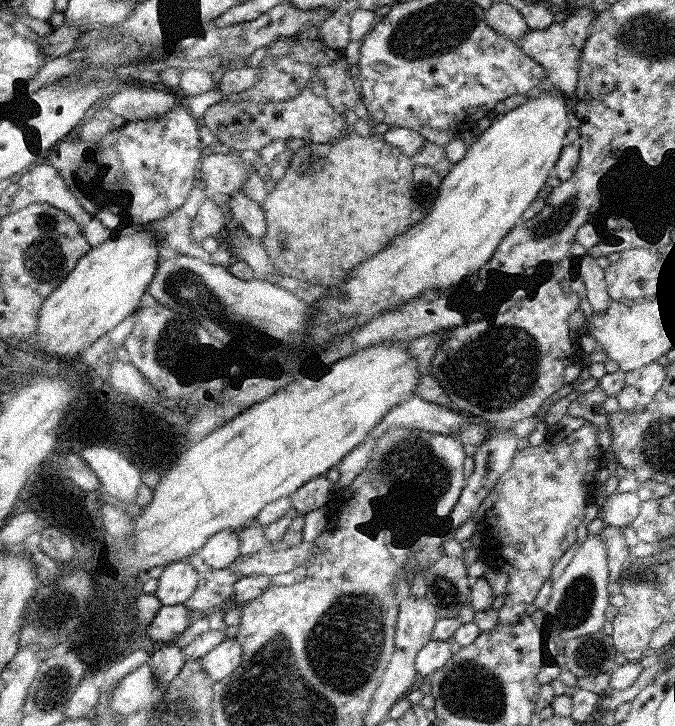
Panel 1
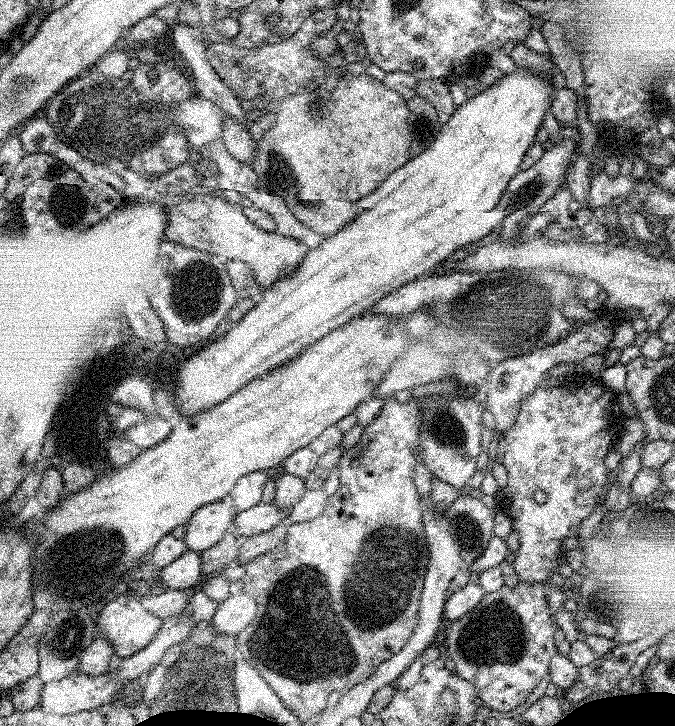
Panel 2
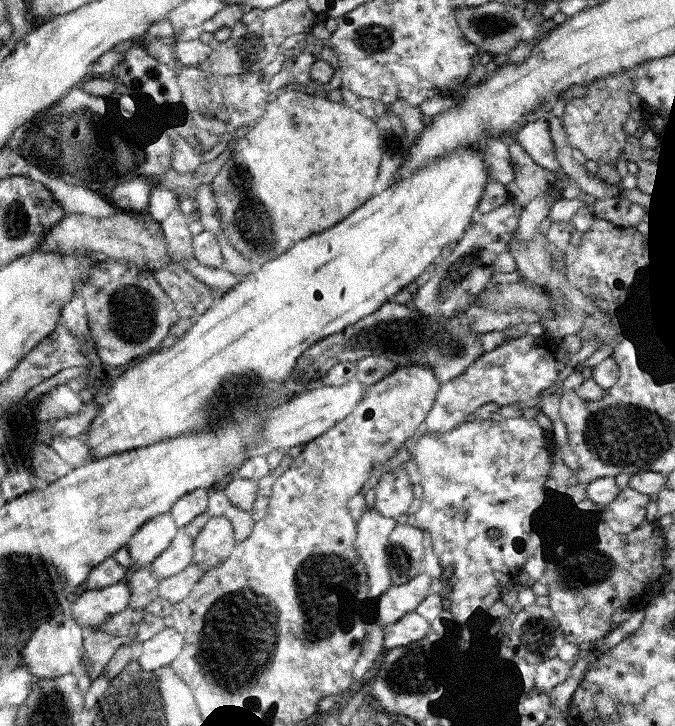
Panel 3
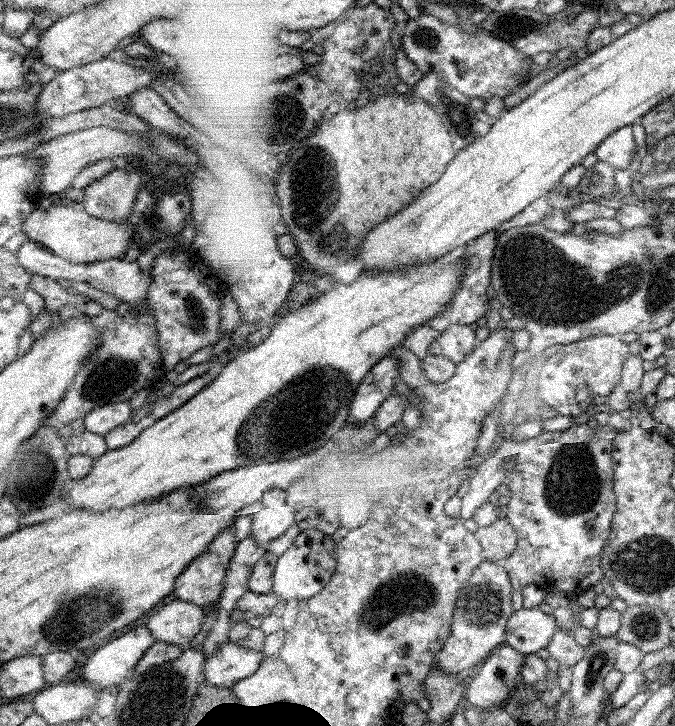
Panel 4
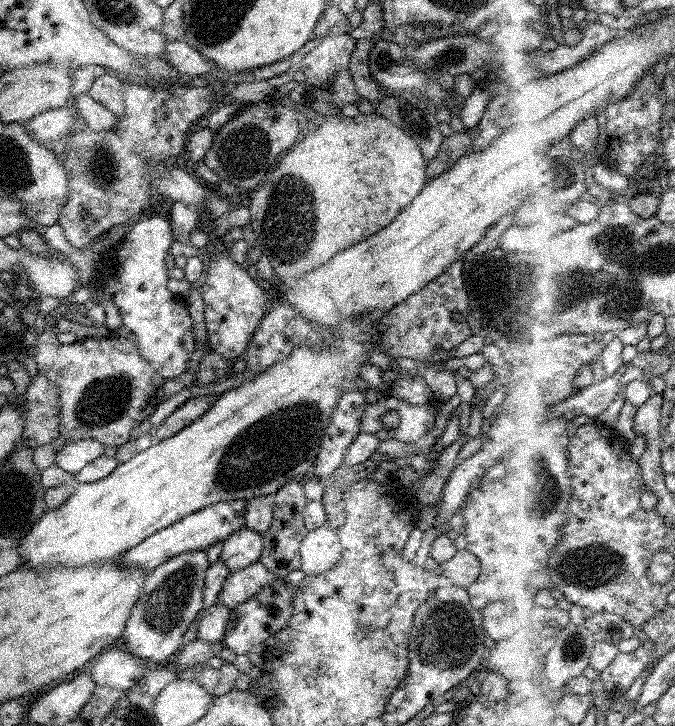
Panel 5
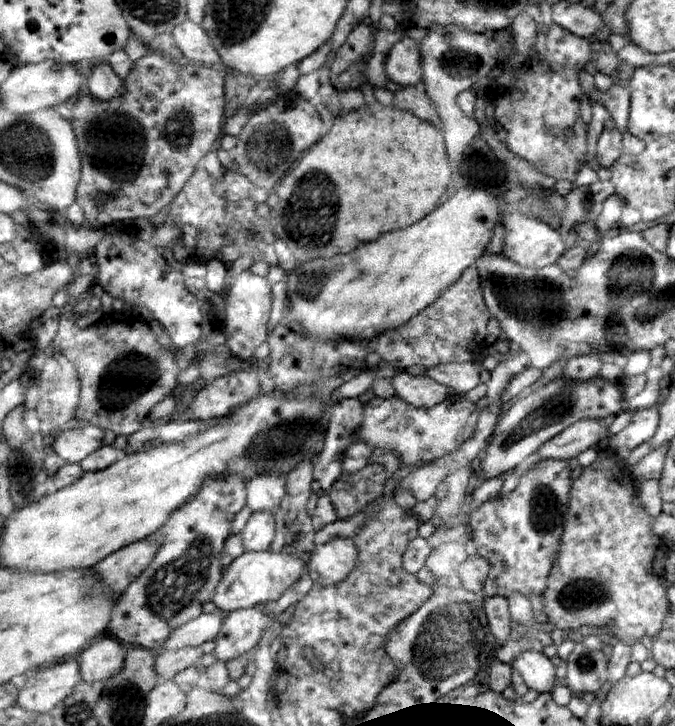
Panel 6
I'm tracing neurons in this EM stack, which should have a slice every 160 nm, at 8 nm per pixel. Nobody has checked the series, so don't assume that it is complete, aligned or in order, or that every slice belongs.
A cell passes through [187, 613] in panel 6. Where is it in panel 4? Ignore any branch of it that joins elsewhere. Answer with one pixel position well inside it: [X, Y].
[201, 584]

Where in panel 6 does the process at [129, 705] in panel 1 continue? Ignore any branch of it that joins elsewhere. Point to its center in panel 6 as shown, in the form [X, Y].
[44, 691]

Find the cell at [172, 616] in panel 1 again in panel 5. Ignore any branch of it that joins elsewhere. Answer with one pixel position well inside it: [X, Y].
[119, 670]

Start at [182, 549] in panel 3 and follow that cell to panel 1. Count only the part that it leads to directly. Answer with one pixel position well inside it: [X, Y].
[265, 562]

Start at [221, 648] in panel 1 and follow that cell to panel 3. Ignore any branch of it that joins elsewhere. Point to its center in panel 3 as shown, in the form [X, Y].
[160, 651]

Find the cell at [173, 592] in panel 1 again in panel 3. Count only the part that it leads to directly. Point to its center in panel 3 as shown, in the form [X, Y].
[156, 537]

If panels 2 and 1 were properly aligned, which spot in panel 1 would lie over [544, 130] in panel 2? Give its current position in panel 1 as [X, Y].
[546, 184]

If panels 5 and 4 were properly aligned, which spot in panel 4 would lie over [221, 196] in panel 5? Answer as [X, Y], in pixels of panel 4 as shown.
[253, 165]

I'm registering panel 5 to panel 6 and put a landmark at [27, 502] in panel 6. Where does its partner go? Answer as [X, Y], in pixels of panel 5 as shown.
[21, 518]

